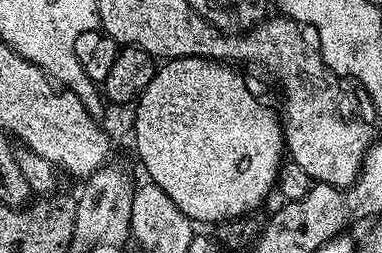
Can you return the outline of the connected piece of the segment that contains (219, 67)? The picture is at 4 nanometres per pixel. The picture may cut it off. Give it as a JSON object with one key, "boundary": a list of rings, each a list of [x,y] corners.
{"boundary":[[[175,57],[166,60],[158,68],[156,75],[147,83],[147,87],[137,98],[135,108],[137,114],[133,117],[133,141],[137,144],[137,157],[141,160],[141,165],[145,168],[145,173],[152,184],[157,185],[187,215],[190,221],[200,223],[200,221],[213,221],[220,223],[223,221],[232,221],[239,217],[252,214],[253,208],[264,199],[270,192],[274,192],[277,184],[277,172],[283,164],[283,150],[285,149],[285,139],[281,132],[281,123],[276,112],[268,113],[259,102],[253,98],[251,90],[245,86],[245,81],[236,73],[236,68],[219,61],[208,61],[202,57]]]}

